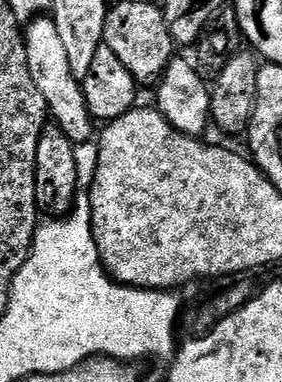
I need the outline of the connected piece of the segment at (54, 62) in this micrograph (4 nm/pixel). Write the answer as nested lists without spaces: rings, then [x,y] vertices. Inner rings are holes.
[[[39,16],[25,27],[26,51],[28,52],[28,72],[32,72],[32,80],[36,80],[36,88],[40,88],[40,96],[44,96],[49,117],[53,119],[64,136],[75,144],[82,144],[95,137],[96,126],[88,112],[88,104],[84,100],[82,83],[72,76],[72,64],[68,64],[68,55],[56,28],[53,17]]]

